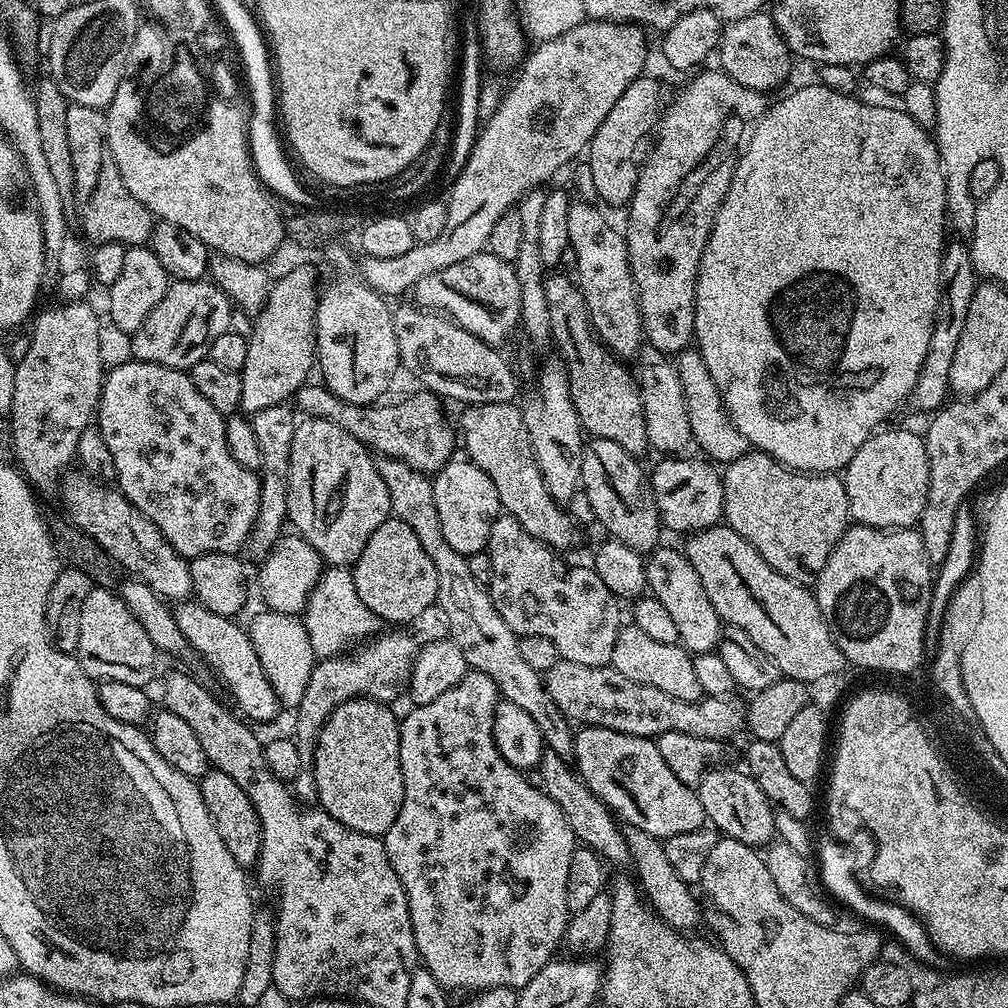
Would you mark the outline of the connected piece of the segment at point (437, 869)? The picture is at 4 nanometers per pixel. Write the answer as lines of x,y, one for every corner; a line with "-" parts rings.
470,670
462,682
458,682
458,686
450,686
450,690
434,698
434,702
409,707
409,712
400,720
400,769
404,779
404,805
402,810
398,810
398,818
394,818
394,826
390,826
390,830
386,830
382,837
386,858
390,858
390,866
394,866
394,874
398,874
408,899
414,942
423,967
428,968
444,988
461,988
467,994
489,988
524,988
526,982
530,982
530,978
534,978
534,974
538,974
542,966
549,964
557,955
556,947
561,947
570,919
566,906
566,874
570,874
570,858
578,847
578,841
562,810
544,793
543,787
535,783
532,785
524,777
527,775
523,771
511,768
506,758
502,758
492,737
496,705
501,699
500,691
490,677

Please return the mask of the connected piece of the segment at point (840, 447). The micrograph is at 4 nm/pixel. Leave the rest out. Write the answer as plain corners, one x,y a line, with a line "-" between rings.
813,82
805,88
796,88
789,96
781,98
777,104
769,103
765,107
764,115
755,121
750,135
742,148
742,155
736,161
736,169
732,175
732,181
728,187
726,198
720,203
716,212
716,221
712,227
712,233
704,247
704,256
700,259
700,272
696,275
696,317
694,318
694,344
700,357
706,362
706,370
710,370
710,378
714,378
714,386
722,394
722,402
738,430
743,434
753,449
765,452
773,456
779,464
785,464
797,472
809,474
836,474
848,467
850,458
858,454
862,442
866,442
881,427
880,424
900,403
907,401
912,395
914,386
920,377
922,366
926,362
926,354
930,350
930,334
934,326
934,318
940,301
940,286
942,277
940,267
944,257
946,239
944,240
944,219
948,216
948,188
950,181
944,176
944,167
940,161
940,152
936,148
933,133
920,125
917,120
910,118
903,107
887,108
884,104
863,104
856,100
855,95
847,96
838,90
830,90
825,84

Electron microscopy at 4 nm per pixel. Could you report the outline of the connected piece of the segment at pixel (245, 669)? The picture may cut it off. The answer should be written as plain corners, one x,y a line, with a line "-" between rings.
192,598
177,603
174,615
178,630
186,634
186,642
190,642
190,646
200,655
203,663
228,687
229,694
236,699
235,707
249,721
272,720
282,712
282,705
272,691
267,674
258,660
258,654
255,653
254,642
251,641
244,624
236,624
240,622
231,616
214,614
214,610
206,610
206,606
196,603

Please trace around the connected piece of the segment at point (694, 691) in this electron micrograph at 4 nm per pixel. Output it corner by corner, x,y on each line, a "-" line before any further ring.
628,622
623,625
618,634
618,642
614,642
614,658
611,667
618,670
618,674
626,674
626,678
631,678
633,682
642,682
646,686
658,686
666,694
673,698
682,698
683,700
699,700
702,693
698,686
698,677
694,674
693,653
687,652
680,644
667,644
658,642
654,638
648,637
635,622

